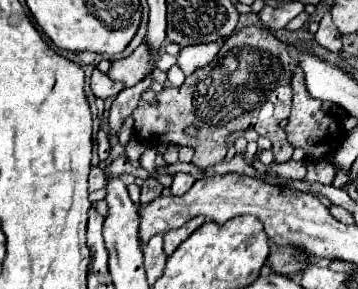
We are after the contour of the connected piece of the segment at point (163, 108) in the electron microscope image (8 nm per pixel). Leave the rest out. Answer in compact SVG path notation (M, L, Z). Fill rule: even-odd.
M246 26L238 32L234 32L220 48L220 52L216 54L216 58L200 68L198 72L194 72L192 76L186 78L186 82L180 88L164 88L158 98L156 104L148 104L148 102L140 102L138 108L134 110L134 120L136 120L136 132L138 136L152 146L160 146L160 144L180 144L180 146L192 146L196 150L192 162L200 168L210 166L210 156L214 156L214 152L222 150L222 140L230 134L216 134L216 130L248 130L254 128L260 136L266 136L272 142L272 152L274 152L274 164L284 164L292 158L294 148L290 146L290 142L286 140L286 132L278 126L280 120L290 116L290 108L292 108L292 88L290 88L290 80L292 80L292 68L296 64L296 56L292 54L292 46L278 40L270 30L258 28L258 26ZM194 126L198 132L196 136L188 136L186 128Z

